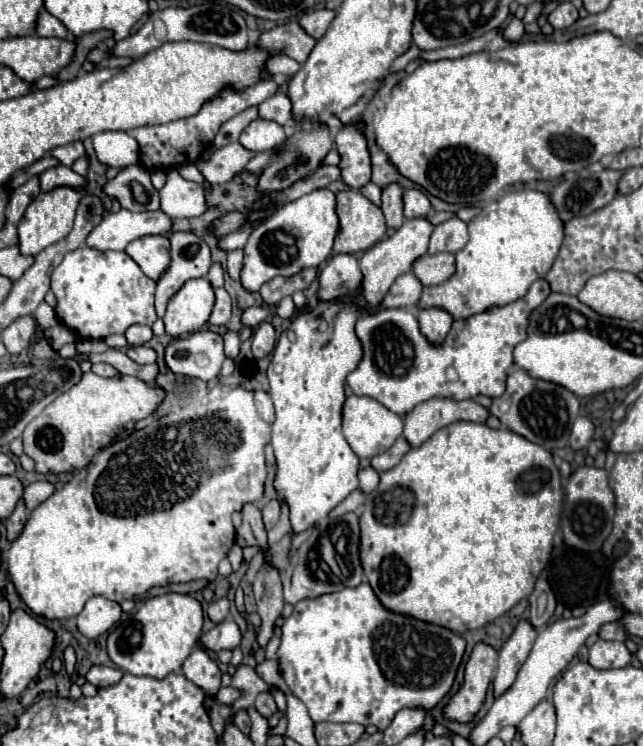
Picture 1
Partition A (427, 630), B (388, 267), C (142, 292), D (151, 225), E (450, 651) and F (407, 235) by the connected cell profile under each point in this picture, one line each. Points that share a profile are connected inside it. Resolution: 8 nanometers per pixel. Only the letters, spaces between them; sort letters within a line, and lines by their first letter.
A E
B F
C
D

